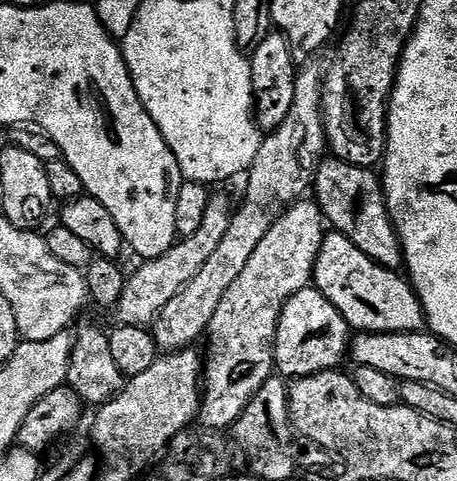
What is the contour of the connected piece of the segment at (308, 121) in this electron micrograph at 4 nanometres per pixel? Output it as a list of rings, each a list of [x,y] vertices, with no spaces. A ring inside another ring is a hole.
[[[315,60],[298,67],[289,116],[285,117],[279,128],[268,133],[259,145],[257,156],[245,178],[247,195],[231,215],[229,232],[225,232],[224,239],[217,244],[216,251],[209,256],[201,272],[197,272],[197,276],[193,276],[193,280],[189,280],[189,284],[185,284],[185,288],[173,296],[173,300],[161,310],[153,323],[153,333],[160,351],[174,352],[194,347],[195,341],[210,331],[217,304],[221,304],[225,292],[229,292],[237,276],[241,276],[245,264],[249,264],[249,256],[253,256],[261,240],[265,240],[265,232],[269,232],[280,213],[279,202],[294,204],[306,195],[303,194],[306,190],[308,193],[312,189],[315,173],[319,171],[329,150],[323,123],[324,73],[324,67],[319,67]]]

